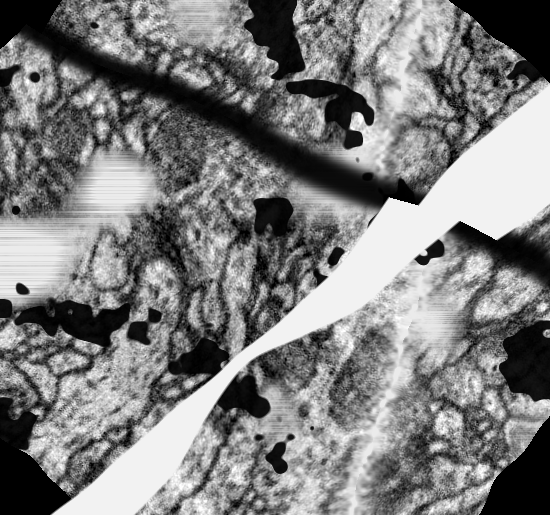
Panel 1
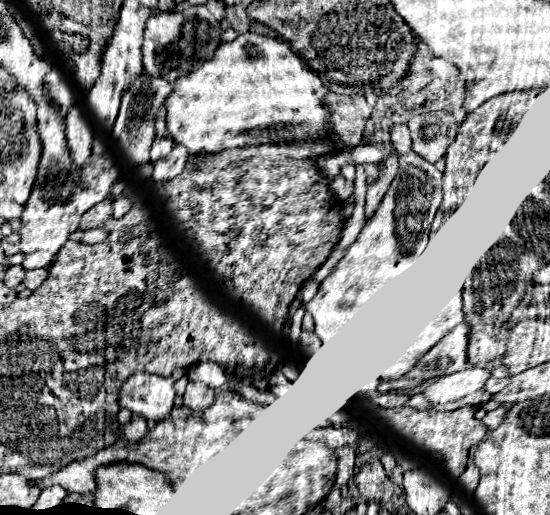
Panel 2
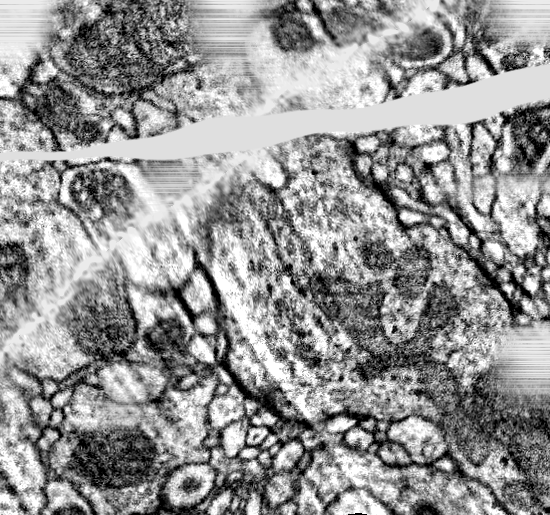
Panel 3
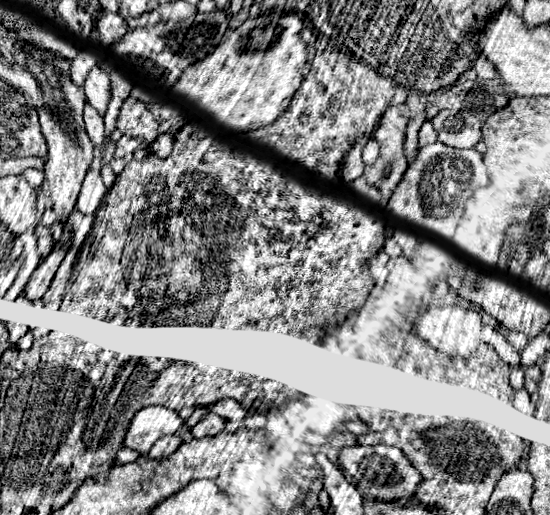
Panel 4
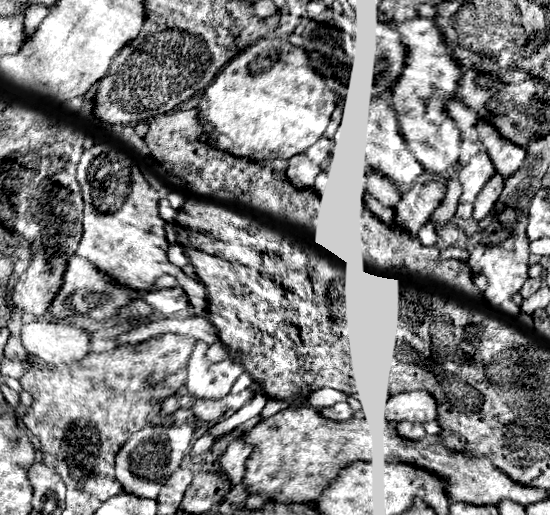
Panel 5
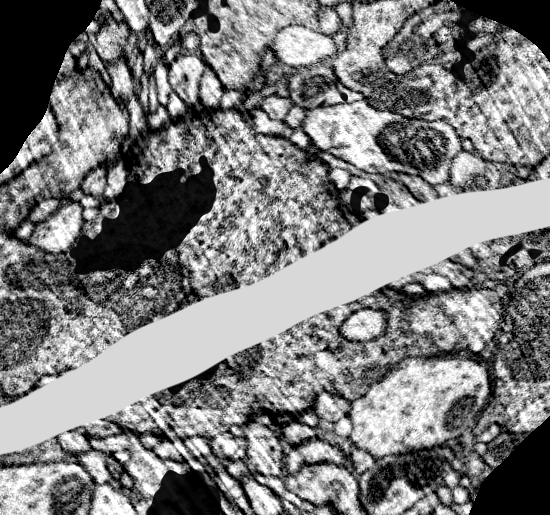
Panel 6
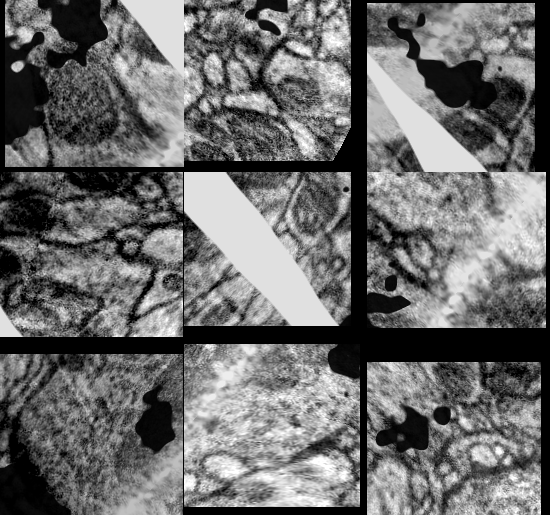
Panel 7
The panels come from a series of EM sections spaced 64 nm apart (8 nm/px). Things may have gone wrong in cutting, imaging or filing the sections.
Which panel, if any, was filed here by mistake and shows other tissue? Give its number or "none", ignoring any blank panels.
1

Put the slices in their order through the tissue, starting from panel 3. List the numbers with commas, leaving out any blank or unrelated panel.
3, 4, 6, 5, 2, 7

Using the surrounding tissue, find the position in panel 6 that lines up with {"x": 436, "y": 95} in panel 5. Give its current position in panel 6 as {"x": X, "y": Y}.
{"x": 339, "y": 507}

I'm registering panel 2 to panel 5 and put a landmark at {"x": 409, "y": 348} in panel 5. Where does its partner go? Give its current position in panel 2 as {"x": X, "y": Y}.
{"x": 165, "y": 310}

